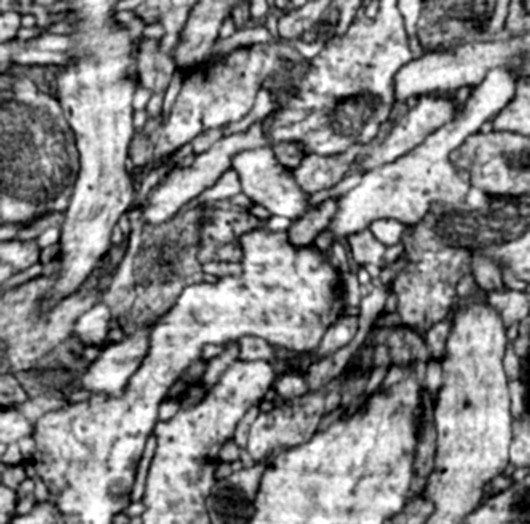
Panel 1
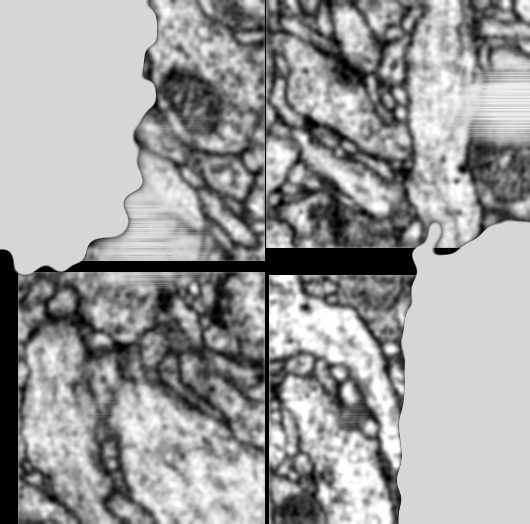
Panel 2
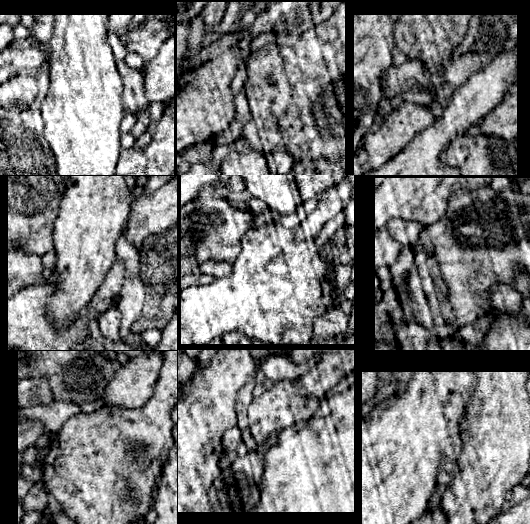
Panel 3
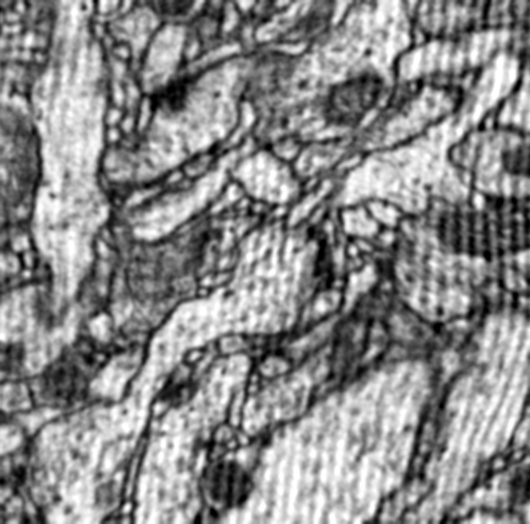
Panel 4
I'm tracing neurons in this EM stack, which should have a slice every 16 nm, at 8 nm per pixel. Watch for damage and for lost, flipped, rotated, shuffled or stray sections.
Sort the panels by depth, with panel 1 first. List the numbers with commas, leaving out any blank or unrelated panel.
1, 4, 2, 3

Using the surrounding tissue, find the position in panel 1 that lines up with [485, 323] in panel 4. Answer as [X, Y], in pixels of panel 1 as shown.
[458, 325]

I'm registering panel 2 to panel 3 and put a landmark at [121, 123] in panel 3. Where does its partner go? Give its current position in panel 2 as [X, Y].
[405, 94]

